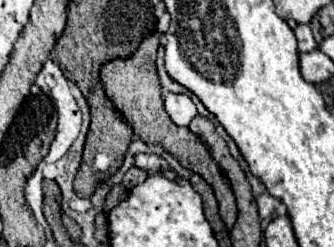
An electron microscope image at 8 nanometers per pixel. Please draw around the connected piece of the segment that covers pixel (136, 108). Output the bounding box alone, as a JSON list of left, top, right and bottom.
[101,31,237,230]

